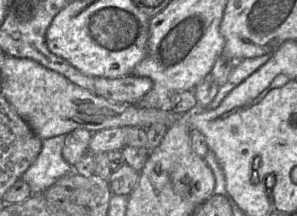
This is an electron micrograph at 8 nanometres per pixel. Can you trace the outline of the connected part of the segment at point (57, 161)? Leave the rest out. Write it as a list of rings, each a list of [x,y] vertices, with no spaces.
[[[58,135],[42,140],[42,147],[35,161],[22,174],[32,194],[42,194],[59,178],[72,172],[73,166],[62,156],[66,135]]]

